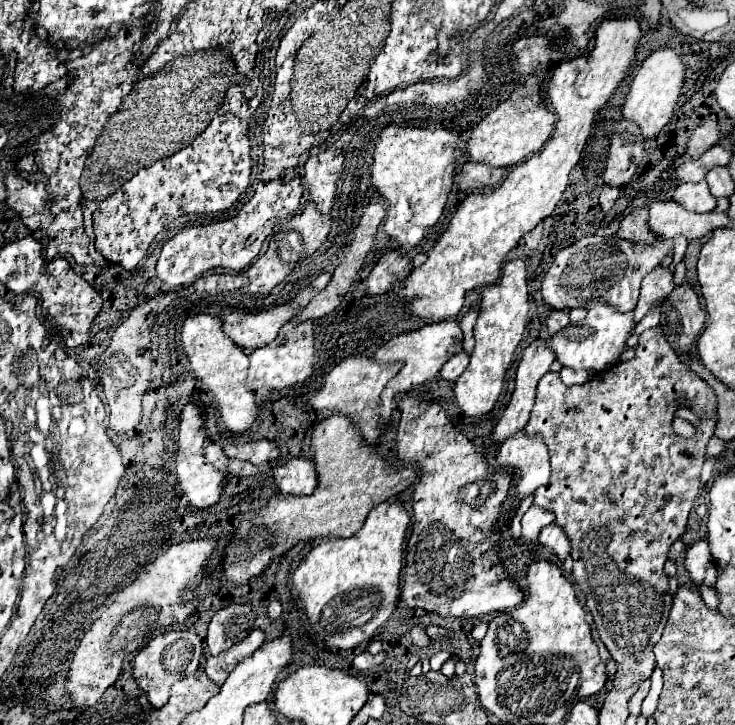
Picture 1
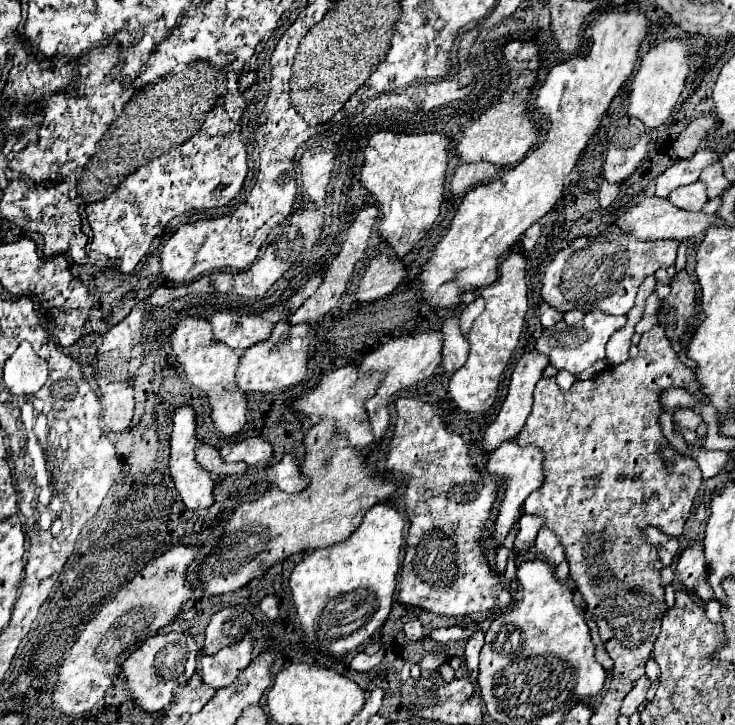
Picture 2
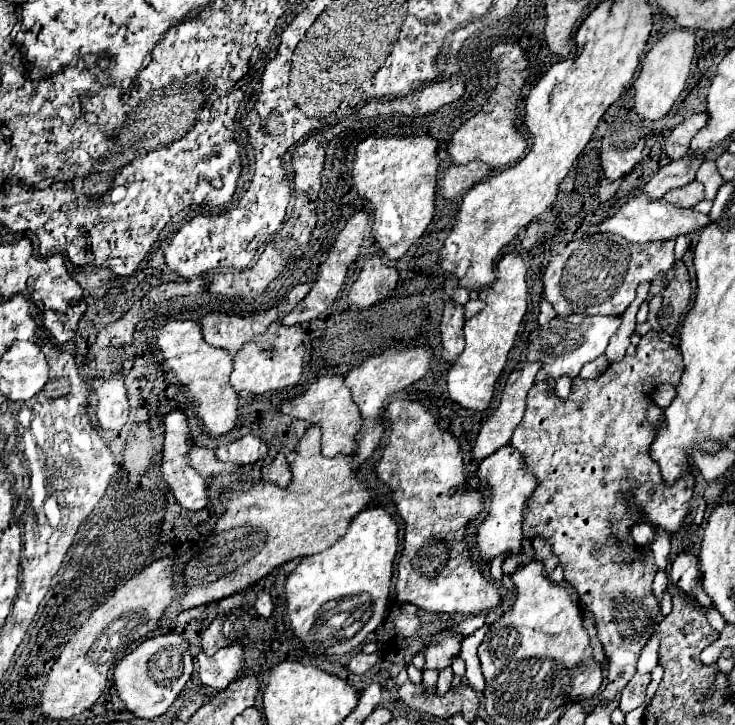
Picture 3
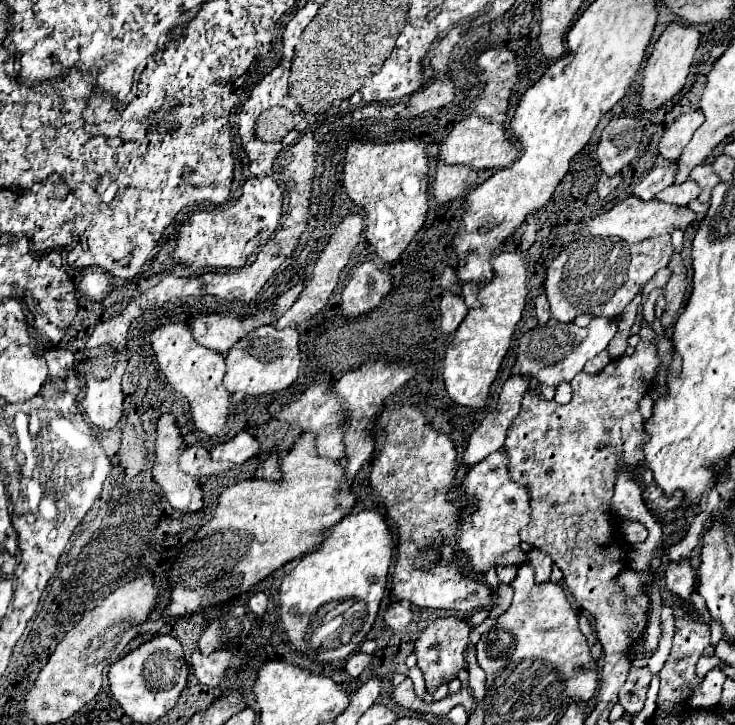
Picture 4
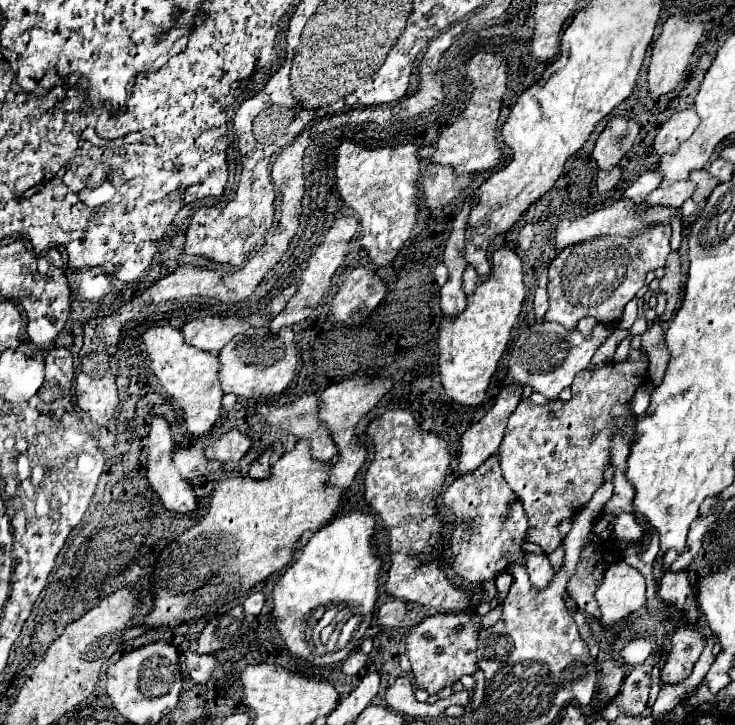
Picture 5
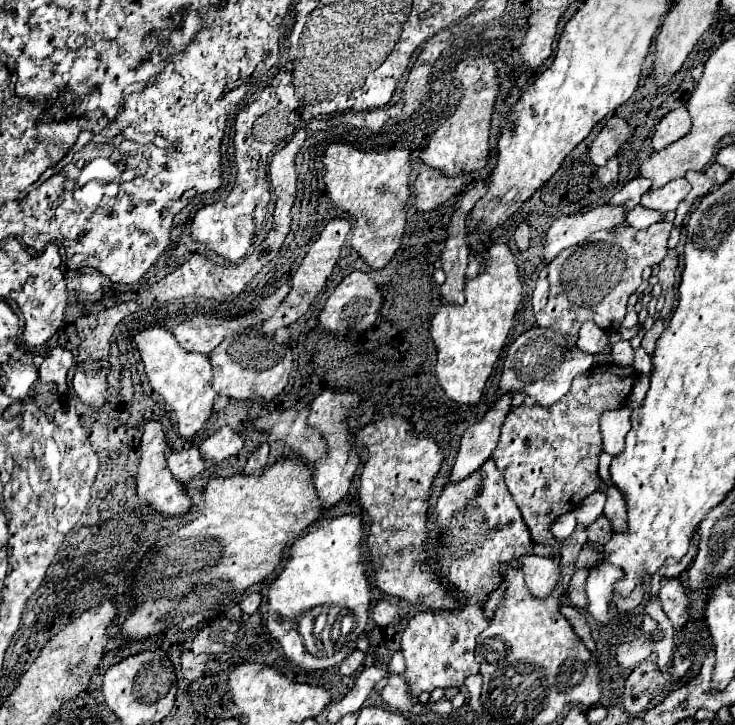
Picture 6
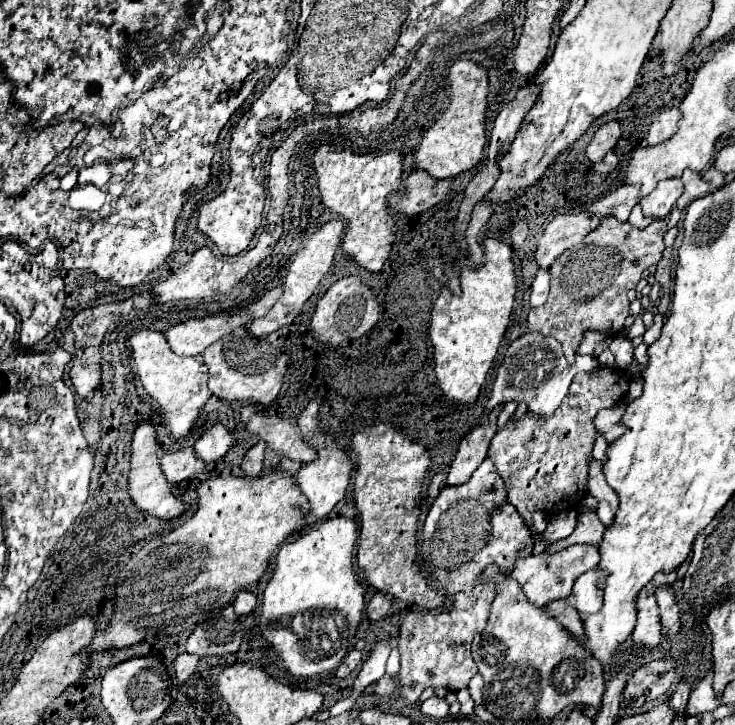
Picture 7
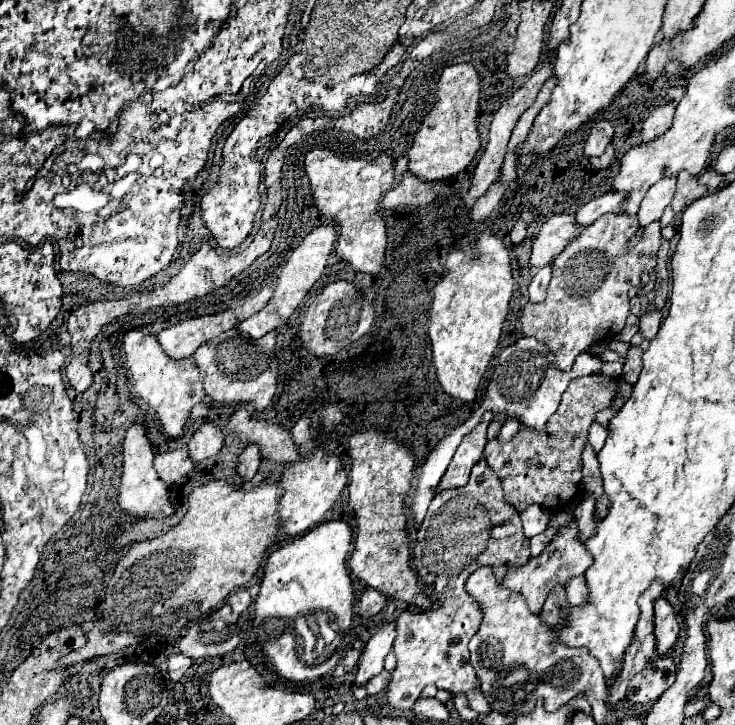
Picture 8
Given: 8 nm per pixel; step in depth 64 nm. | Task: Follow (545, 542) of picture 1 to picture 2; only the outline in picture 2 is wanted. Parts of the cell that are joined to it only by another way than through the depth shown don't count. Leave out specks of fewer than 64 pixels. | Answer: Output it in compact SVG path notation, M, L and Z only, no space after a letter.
M540 528L534 546L536 546L538 554L542 554L552 566L558 566L558 564L562 562L562 548L560 548L560 542L558 542L558 538L554 536L552 530Z

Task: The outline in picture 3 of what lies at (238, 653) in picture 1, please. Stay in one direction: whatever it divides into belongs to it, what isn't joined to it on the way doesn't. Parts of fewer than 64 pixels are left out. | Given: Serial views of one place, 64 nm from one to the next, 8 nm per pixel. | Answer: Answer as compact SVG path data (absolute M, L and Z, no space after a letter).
M242 644L220 648L214 656L200 652L196 656L198 678L204 686L214 690L224 690L242 668Z

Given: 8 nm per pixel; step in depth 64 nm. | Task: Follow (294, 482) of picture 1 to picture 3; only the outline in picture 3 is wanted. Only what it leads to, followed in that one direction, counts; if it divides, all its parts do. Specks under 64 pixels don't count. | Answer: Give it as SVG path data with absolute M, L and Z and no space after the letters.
M278 454L268 466L262 468L262 480L274 482L278 486L290 484L290 472L288 472L288 462L286 462L284 454Z

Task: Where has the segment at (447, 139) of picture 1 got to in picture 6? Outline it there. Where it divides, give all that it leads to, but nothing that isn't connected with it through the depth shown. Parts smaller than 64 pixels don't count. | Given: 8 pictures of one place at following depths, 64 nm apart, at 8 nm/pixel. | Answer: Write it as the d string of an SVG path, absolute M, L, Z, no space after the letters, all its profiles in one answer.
M330 144L322 154L324 188L330 202L350 214L352 232L348 246L372 268L384 268L400 246L406 226L406 202L410 196L410 150L392 148L386 152L362 152L348 144Z

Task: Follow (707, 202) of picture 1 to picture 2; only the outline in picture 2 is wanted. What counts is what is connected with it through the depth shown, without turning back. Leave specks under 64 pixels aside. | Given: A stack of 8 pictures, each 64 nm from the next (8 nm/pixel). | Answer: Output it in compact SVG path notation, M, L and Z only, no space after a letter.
M694 182L694 184L688 184L688 186L680 186L676 190L672 190L668 194L668 200L678 206L678 208L684 208L684 210L692 210L692 212L698 212L706 202L706 188L704 188L704 182Z

